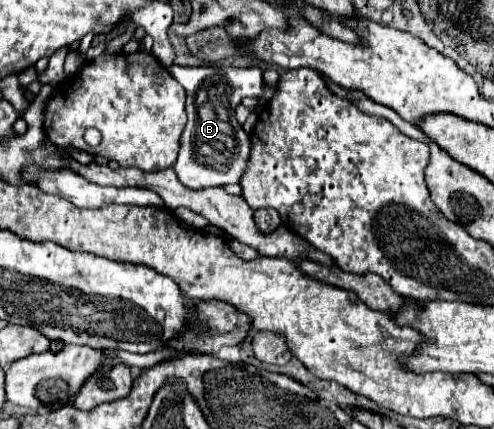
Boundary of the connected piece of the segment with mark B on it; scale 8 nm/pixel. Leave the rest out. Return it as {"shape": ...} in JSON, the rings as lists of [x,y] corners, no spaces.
{"shape":[[[170,66],[174,80],[186,90],[188,122],[180,138],[180,152],[174,164],[178,180],[192,190],[238,184],[246,172],[250,158],[250,136],[236,122],[236,106],[246,96],[269,102],[278,90],[276,84],[266,84],[262,70],[252,68],[216,68],[216,66]]]}

